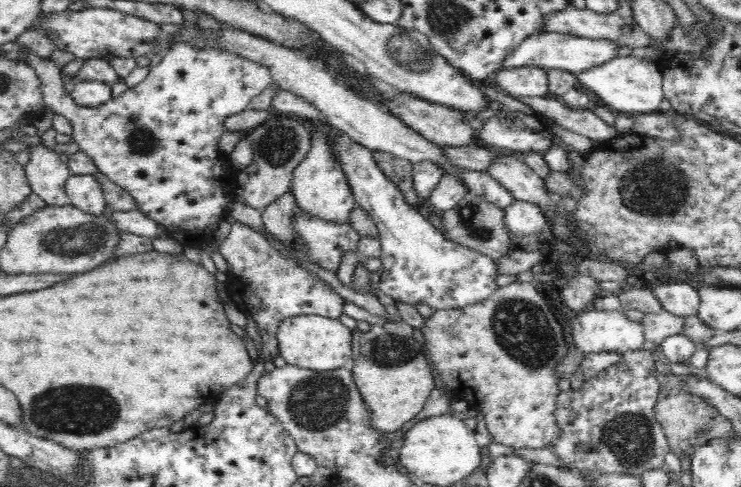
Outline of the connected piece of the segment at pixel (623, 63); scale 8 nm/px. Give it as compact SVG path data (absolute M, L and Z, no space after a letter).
M628 55L616 57L607 64L580 72L578 82L592 91L604 102L612 112L617 115L644 115L659 112L659 106L664 100L663 75L661 67L656 62L647 61L640 57Z

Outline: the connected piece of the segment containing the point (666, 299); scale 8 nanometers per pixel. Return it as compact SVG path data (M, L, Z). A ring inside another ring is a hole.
M671 280L652 287L651 291L666 312L683 317L698 312L701 301L699 289L690 281Z

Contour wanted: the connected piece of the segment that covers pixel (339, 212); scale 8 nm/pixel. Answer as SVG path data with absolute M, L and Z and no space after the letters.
M316 130L311 134L311 148L304 160L295 168L290 186L292 195L296 198L297 207L304 210L310 216L320 217L336 223L349 222L349 215L352 208L356 206L355 199L344 169L338 161L338 157L332 153L331 136L323 130Z

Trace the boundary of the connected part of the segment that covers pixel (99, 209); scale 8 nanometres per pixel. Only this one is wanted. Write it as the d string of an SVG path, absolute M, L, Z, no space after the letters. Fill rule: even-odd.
M92 174L71 175L66 181L65 191L71 204L82 212L100 215L106 209L102 188Z

